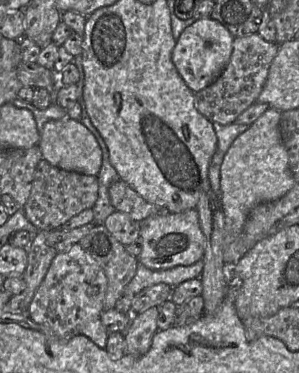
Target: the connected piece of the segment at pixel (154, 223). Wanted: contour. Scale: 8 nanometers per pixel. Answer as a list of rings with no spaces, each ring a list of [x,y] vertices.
[[[197,209],[180,213],[159,212],[140,222],[142,251],[138,262],[152,270],[165,270],[176,266],[189,266],[203,258],[205,237],[200,227]]]

